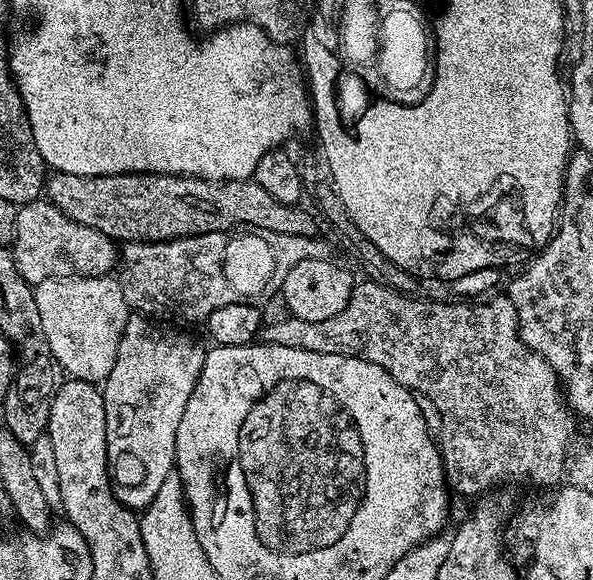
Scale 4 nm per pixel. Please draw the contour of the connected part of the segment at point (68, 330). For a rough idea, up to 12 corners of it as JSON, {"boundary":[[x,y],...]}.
{"boundary":[[120,279],[33,293],[66,377],[105,381],[131,315]]}

